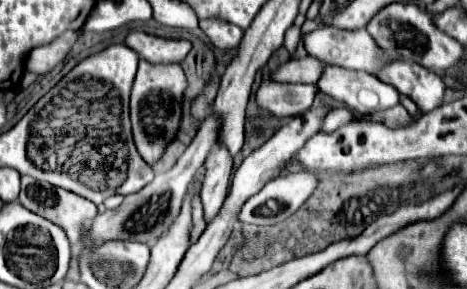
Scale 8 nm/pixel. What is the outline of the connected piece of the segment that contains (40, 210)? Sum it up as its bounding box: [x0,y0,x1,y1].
[19,177,97,243]

